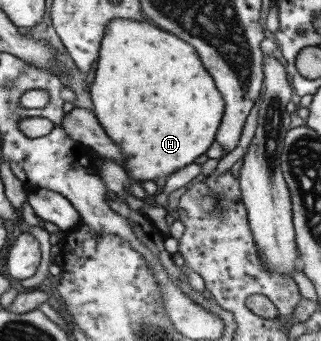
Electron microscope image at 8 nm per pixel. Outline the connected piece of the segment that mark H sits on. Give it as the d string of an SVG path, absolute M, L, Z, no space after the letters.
M114 18L105 25L96 61L93 82L89 86L89 96L93 104L92 112L101 128L103 128L104 133L111 139L111 142L119 146L121 156L133 156L133 158L123 159L124 170L133 181L141 183L145 180L154 181L156 178L165 178L165 176L169 176L172 172L183 168L183 166L193 163L197 156L205 154L205 151L215 138L217 127L220 125L224 104L219 91L215 88L213 79L201 64L199 57L197 57L197 51L193 50L193 47L187 42L181 41L174 34L161 30L157 26L154 27L151 23L146 23L145 20Z

